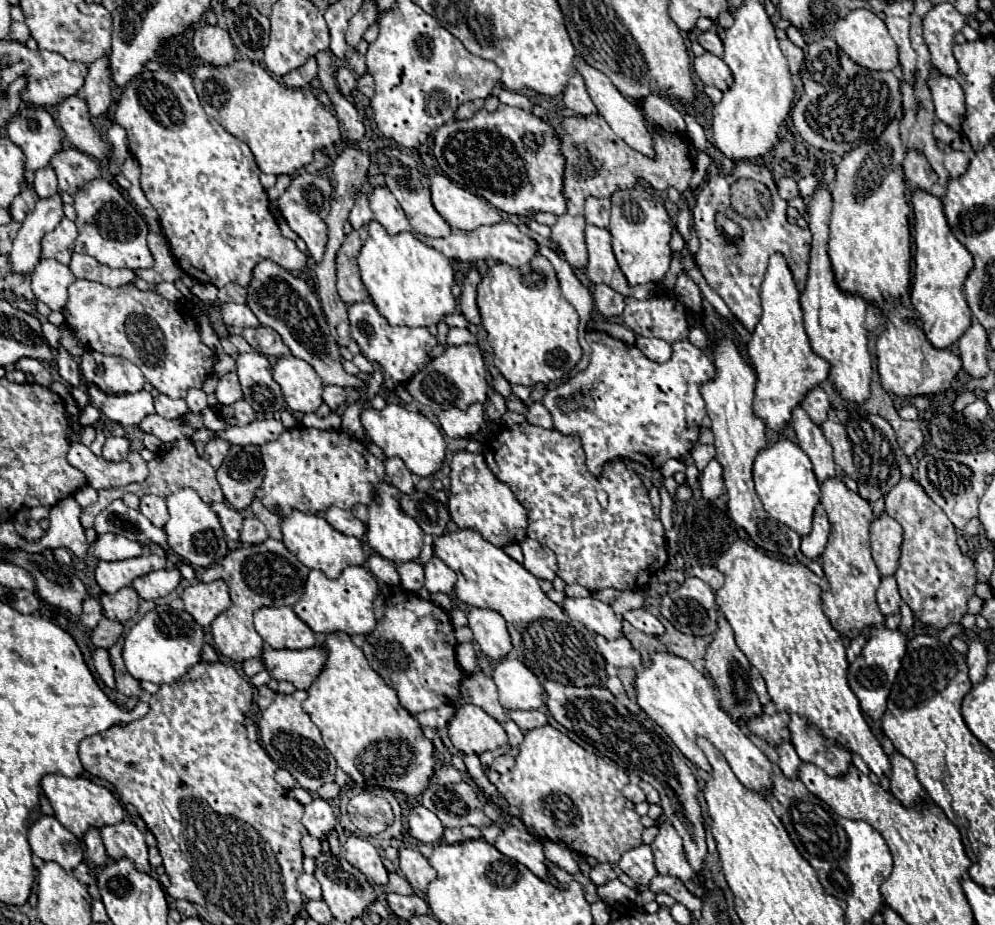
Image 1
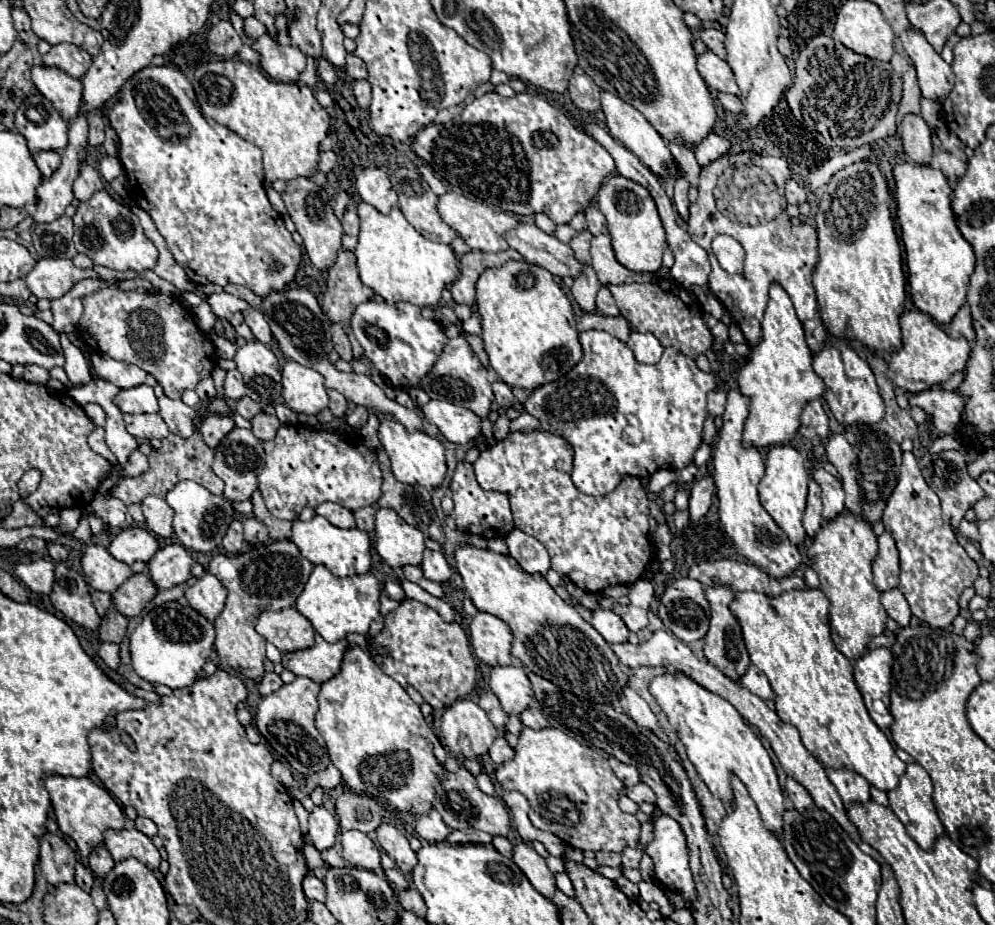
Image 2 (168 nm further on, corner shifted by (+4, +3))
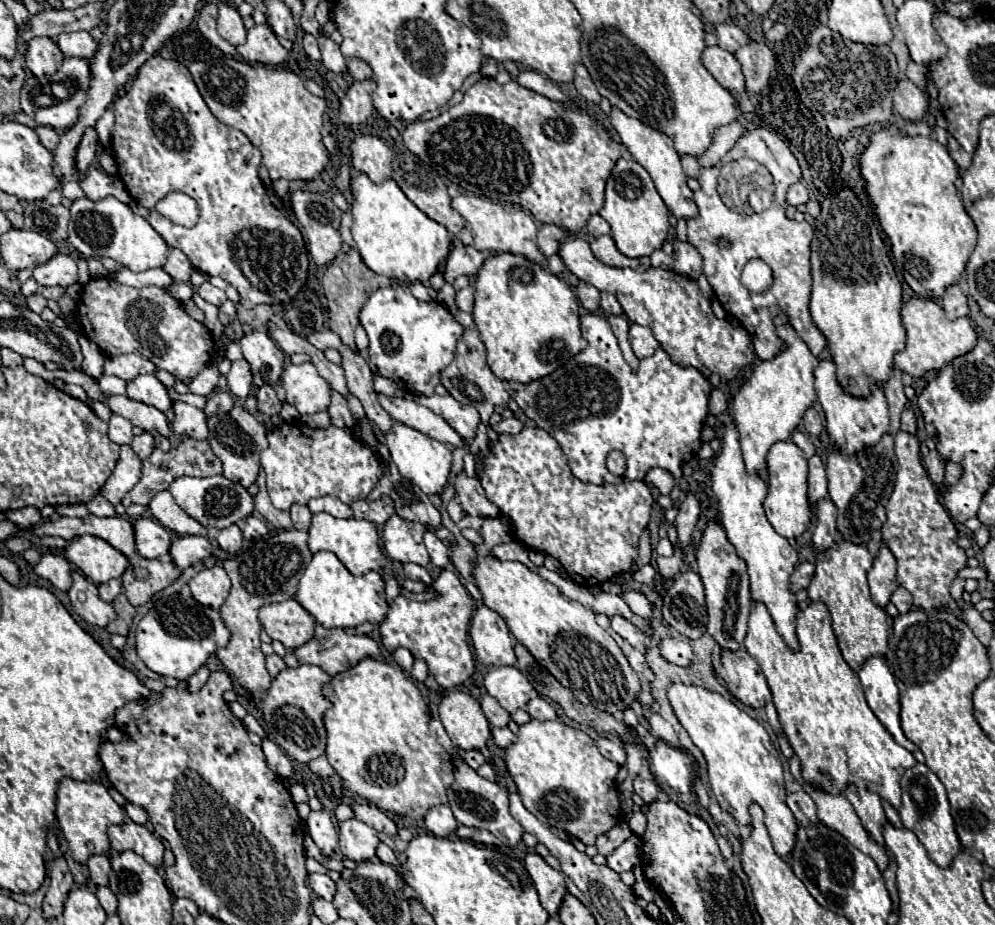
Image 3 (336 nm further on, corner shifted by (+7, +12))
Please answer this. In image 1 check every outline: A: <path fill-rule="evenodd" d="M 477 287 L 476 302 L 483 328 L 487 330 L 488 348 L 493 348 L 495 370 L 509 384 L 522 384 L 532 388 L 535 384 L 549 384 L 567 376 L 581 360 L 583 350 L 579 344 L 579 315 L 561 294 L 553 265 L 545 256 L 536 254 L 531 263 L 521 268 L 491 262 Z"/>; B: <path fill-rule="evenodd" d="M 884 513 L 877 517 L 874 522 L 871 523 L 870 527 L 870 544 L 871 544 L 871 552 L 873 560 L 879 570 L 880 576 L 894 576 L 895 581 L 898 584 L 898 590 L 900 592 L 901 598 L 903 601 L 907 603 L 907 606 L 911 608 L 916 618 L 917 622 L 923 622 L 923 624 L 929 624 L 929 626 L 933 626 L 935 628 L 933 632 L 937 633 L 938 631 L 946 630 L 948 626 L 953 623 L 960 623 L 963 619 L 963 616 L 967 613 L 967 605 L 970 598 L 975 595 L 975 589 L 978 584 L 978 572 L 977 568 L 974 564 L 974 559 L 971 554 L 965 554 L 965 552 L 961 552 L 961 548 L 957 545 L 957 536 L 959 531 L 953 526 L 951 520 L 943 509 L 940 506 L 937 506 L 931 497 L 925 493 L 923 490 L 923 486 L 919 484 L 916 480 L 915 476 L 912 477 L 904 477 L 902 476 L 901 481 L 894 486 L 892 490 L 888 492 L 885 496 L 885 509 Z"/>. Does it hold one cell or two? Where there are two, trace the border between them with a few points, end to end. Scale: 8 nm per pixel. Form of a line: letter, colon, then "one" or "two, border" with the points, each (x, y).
A: one
B: two, border (884, 513), (888, 513), (902, 529), (899, 549), (900, 556), (894, 575)

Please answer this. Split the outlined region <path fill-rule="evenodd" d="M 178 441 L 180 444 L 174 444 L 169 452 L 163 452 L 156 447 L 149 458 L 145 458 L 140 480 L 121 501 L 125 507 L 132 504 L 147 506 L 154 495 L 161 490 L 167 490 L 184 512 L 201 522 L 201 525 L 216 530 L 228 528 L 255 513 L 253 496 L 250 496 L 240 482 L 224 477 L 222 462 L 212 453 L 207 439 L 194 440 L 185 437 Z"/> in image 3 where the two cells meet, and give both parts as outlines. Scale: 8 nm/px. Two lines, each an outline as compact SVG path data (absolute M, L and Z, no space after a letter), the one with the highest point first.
M180 438L180 444L174 444L169 452L163 452L159 447L154 448L149 458L145 458L143 461L142 475L136 486L125 494L121 503L125 507L129 507L132 504L140 504L147 506L149 502L154 498L154 495L161 492L161 490L167 490L170 484L180 478L181 476L193 476L199 478L207 478L214 475L223 475L223 465L220 458L216 454L212 453L212 447L210 447L207 439L194 440L192 438Z
M224 475L207 478L181 476L170 484L168 491L184 512L201 522L201 525L216 528L216 530L228 528L240 519L246 519L255 513L253 496L250 496L248 490L240 482L234 482L225 478Z

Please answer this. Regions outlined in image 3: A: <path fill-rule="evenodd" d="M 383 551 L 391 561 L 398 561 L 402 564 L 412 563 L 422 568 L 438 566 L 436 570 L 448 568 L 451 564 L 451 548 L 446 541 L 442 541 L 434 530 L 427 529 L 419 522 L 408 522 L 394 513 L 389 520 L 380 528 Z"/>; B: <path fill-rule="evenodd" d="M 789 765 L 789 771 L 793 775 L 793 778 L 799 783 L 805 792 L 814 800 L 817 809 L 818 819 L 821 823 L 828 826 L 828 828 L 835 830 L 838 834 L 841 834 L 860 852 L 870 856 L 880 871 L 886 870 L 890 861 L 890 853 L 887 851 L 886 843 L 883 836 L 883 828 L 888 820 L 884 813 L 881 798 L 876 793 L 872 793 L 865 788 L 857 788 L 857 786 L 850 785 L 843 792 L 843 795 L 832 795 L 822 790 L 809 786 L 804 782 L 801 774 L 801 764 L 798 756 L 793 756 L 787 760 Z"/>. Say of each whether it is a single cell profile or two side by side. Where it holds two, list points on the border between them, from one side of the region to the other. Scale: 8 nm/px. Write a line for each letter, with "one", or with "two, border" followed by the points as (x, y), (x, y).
A: two, border (426, 528), (422, 535), (422, 541), (427, 550), (431, 567)
B: two, border (843, 794), (863, 829), (877, 843), (885, 847)

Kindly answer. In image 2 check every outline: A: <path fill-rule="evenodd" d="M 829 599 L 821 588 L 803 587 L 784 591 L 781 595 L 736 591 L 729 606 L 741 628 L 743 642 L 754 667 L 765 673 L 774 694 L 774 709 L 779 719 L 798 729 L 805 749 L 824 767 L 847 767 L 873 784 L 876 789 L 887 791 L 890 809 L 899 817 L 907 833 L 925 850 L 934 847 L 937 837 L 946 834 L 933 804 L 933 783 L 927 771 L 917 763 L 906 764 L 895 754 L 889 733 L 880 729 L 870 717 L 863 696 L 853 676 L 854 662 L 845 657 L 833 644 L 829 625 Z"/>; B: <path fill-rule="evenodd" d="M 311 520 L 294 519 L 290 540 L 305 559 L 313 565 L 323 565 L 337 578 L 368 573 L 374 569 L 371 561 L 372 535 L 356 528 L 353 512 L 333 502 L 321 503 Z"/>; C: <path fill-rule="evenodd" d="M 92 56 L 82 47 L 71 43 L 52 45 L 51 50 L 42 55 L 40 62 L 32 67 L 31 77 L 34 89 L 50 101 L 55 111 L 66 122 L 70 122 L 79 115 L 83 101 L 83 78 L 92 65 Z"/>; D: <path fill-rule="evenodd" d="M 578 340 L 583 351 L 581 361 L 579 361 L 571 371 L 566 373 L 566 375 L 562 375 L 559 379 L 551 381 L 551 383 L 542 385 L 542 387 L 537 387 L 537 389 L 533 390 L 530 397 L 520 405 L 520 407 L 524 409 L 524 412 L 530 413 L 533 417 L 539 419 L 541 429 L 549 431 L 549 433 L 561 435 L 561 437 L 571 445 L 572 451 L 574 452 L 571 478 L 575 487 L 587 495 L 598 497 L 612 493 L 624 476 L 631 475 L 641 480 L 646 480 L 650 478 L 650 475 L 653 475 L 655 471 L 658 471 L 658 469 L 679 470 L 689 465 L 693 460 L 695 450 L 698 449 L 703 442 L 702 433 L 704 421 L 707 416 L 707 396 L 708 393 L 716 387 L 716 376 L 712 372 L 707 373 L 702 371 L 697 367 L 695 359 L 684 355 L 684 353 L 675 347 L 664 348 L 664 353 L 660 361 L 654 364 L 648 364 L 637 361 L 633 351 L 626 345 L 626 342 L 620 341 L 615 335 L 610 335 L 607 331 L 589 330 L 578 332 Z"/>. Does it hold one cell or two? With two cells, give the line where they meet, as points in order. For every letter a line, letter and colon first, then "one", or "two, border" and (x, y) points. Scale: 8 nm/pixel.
A: two, border (906, 764), (905, 770), (900, 775), (898, 782), (888, 792)
B: two, border (315, 514), (324, 516), (333, 525), (340, 528), (355, 528)
C: two, border (39, 63), (50, 67), (57, 67), (79, 80)
D: one

